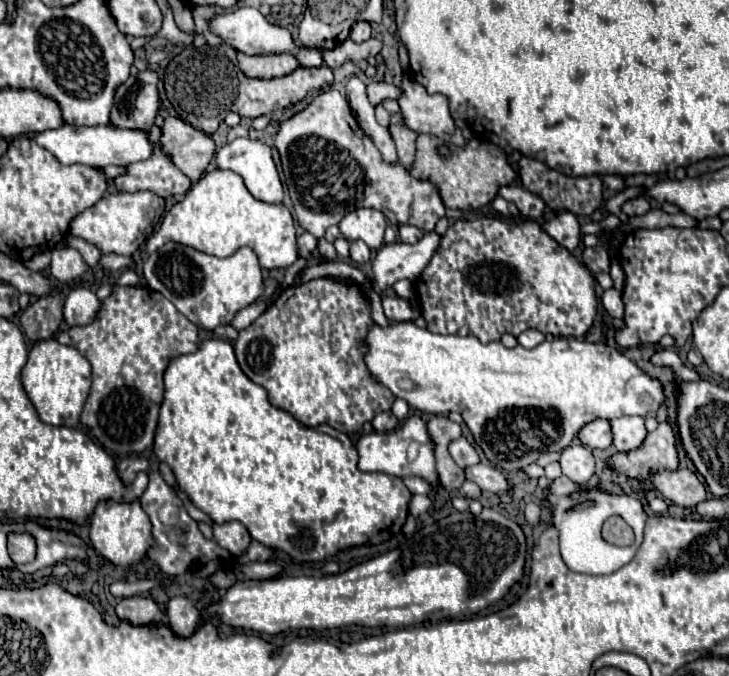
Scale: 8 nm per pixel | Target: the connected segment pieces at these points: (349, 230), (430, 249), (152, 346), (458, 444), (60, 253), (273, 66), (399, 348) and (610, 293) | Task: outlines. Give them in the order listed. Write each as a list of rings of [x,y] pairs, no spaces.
[[[360,208],[342,218],[338,224],[346,240],[364,240],[370,250],[378,250],[384,244],[386,218],[374,208]]]
[[[436,232],[424,234],[418,244],[384,244],[372,262],[374,290],[382,292],[404,278],[416,280],[422,274],[422,268],[430,262],[430,256],[436,252],[438,244],[440,236]]]
[[[114,286],[114,294],[104,300],[98,320],[88,326],[70,328],[72,348],[76,348],[92,366],[92,390],[84,404],[80,422],[90,434],[116,456],[138,454],[154,444],[160,406],[164,402],[164,372],[168,364],[182,354],[192,354],[200,346],[198,326],[186,320],[176,306],[160,292],[140,286]]]
[[[460,436],[460,438],[454,440],[454,442],[450,442],[448,452],[450,452],[452,460],[454,460],[462,470],[480,462],[480,456],[478,456],[476,448],[474,448],[464,436]]]
[[[66,248],[52,250],[50,274],[58,282],[72,282],[78,276],[82,276],[86,270],[88,270],[88,264],[84,262],[84,258],[78,250],[66,250]]]
[[[238,54],[238,64],[242,72],[250,78],[276,78],[286,76],[298,68],[298,60],[290,54],[272,54],[272,56],[248,56]]]
[[[392,322],[388,326],[370,326],[364,336],[364,346],[368,348],[364,362],[376,382],[406,400],[412,410],[444,416],[450,410],[458,410],[488,460],[506,472],[532,464],[542,452],[562,452],[572,444],[576,432],[596,418],[646,416],[648,412],[656,412],[664,402],[660,382],[650,380],[624,354],[606,344],[580,342],[576,338],[556,338],[526,350],[522,346],[506,348],[502,342],[482,344],[476,336],[432,334],[414,322]]]
[[[616,288],[604,290],[604,294],[602,294],[602,306],[604,306],[604,310],[606,310],[610,316],[614,316],[614,318],[622,318],[622,314],[624,314],[622,296],[620,296],[620,292],[618,292]]]

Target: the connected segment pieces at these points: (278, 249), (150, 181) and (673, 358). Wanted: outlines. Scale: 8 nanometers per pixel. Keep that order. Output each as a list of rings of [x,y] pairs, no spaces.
[[[212,170],[204,174],[186,194],[182,202],[176,202],[162,218],[160,230],[148,238],[146,242],[146,254],[152,254],[160,244],[166,240],[178,240],[180,244],[192,246],[200,252],[212,254],[212,256],[230,256],[242,246],[250,246],[254,254],[258,256],[258,262],[264,270],[280,270],[288,268],[298,260],[296,228],[294,218],[290,210],[284,204],[266,204],[256,200],[244,186],[242,178],[232,170]]]
[[[160,148],[150,156],[150,160],[130,164],[128,174],[114,178],[114,184],[122,192],[150,190],[162,198],[182,196],[190,188],[190,180],[170,164],[168,156],[164,156]]]
[[[658,350],[658,352],[654,352],[650,362],[654,366],[666,366],[666,368],[670,368],[676,374],[678,380],[700,380],[696,370],[694,368],[686,368],[684,362],[678,358],[678,354],[672,352],[672,350]]]

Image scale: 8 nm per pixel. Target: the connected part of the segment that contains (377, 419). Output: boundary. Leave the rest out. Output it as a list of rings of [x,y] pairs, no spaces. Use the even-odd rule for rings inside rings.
[[[378,412],[372,420],[372,426],[376,432],[390,432],[398,426],[398,418],[392,412]]]

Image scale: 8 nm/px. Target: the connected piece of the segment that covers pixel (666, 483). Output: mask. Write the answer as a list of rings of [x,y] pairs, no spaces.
[[[674,470],[674,472],[654,472],[652,482],[656,490],[678,506],[692,508],[706,500],[706,486],[700,476],[692,470]]]

